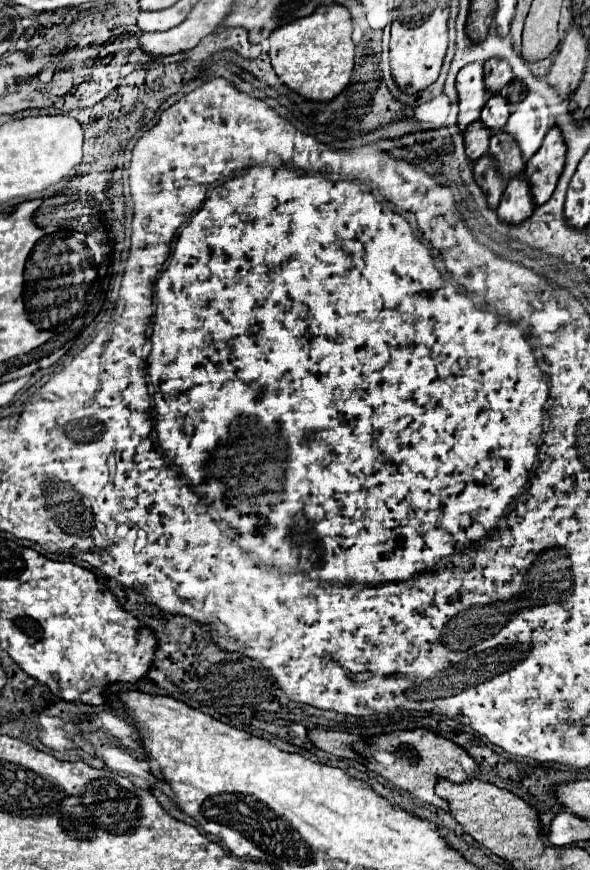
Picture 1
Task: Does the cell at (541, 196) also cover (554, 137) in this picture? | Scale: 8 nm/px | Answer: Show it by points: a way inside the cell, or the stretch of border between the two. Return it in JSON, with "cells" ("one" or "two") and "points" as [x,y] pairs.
{"cells":"one","points":[[542,188],[550,155],[548,145]]}

